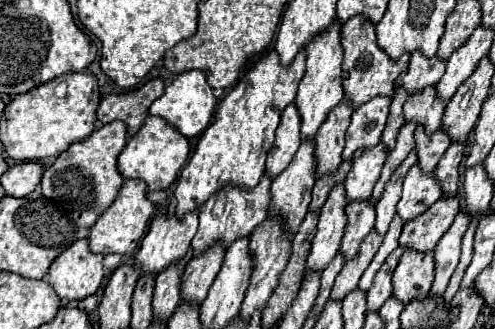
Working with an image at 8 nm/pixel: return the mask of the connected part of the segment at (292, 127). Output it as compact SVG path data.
M291 102L283 110L277 136L275 136L275 144L267 156L267 174L271 178L281 174L291 162L293 154L297 152L301 144L301 132L297 132L297 128L301 128L301 116L297 116L297 108L293 108L293 102Z

